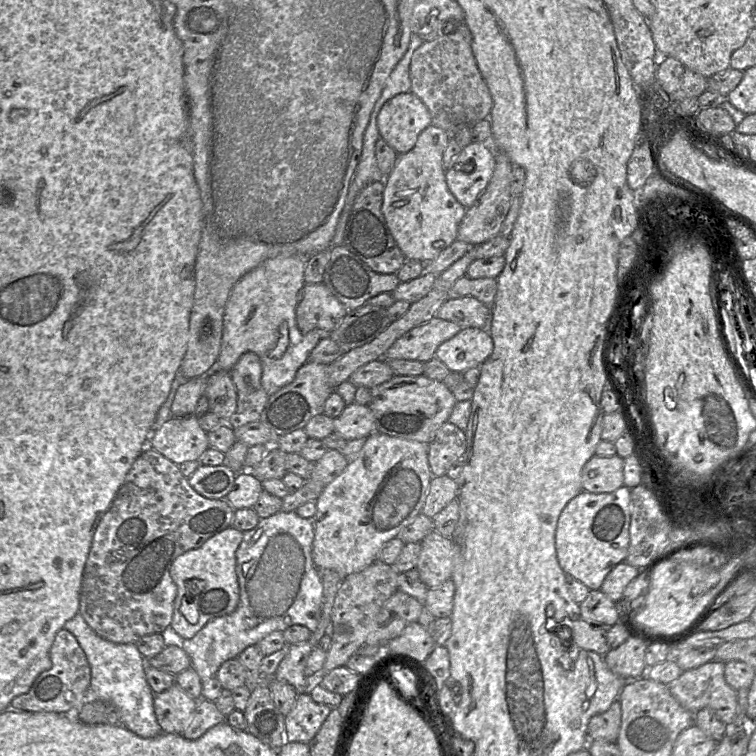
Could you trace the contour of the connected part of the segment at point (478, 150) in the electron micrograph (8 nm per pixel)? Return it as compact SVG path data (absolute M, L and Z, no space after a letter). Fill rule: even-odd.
M472 142L462 149L454 166L446 170L449 191L466 209L476 202L492 178L495 151L489 143Z

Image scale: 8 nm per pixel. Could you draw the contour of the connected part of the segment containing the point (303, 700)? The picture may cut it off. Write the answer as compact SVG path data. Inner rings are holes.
M309 692L299 693L292 710L285 716L285 741L309 743L332 709L316 703Z

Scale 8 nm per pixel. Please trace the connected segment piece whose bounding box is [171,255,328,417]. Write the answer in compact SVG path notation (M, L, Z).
M291 255L268 259L244 275L234 285L225 307L221 348L216 363L205 374L189 379L178 387L171 404L171 412L174 417L192 414L199 398L204 394L208 377L221 370L229 372L245 352L253 352L260 358L261 385L269 396L294 380L298 369L308 361L311 351L319 340L328 336L319 329L302 333L296 323L296 307L306 284L304 271L309 258L303 255Z

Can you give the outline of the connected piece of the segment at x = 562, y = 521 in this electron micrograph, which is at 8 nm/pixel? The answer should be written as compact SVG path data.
M623 485L614 492L611 493L599 493L594 494L588 491L581 491L578 495L572 498L566 506L563 508L557 522L556 527L556 553L557 559L560 567L563 569L565 574L570 574L578 581L582 582L585 586L587 586L590 590L599 590L601 585L608 575L608 573L618 564L625 561L625 558L628 554L629 542L630 542L630 520L631 520L631 512L630 512L630 488Z

